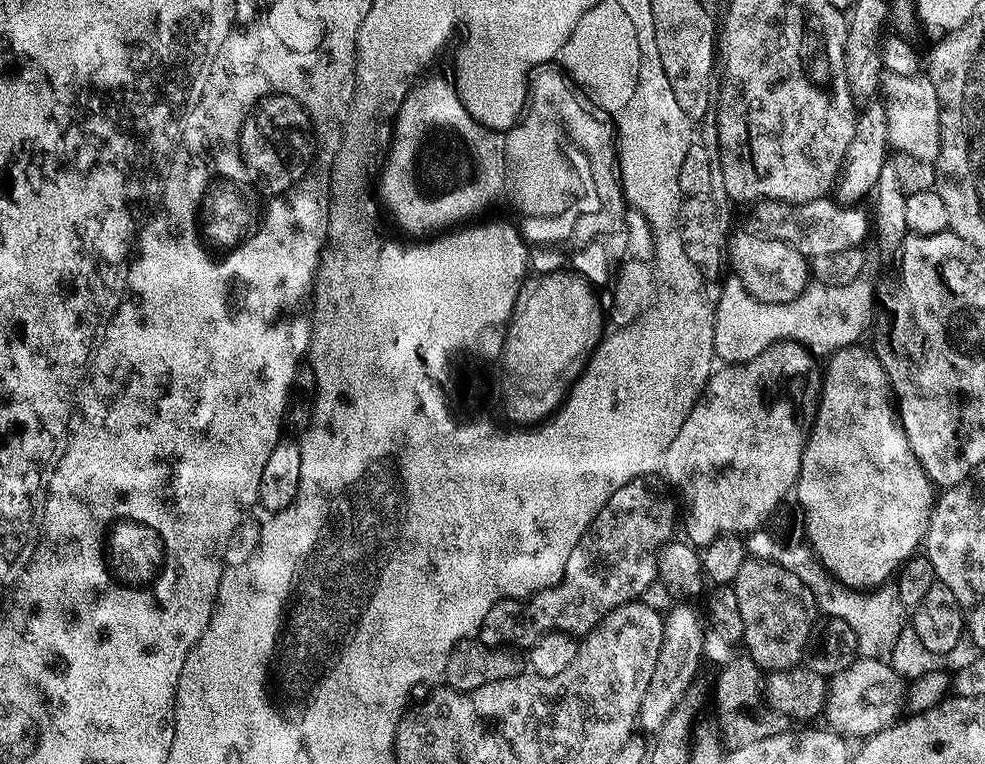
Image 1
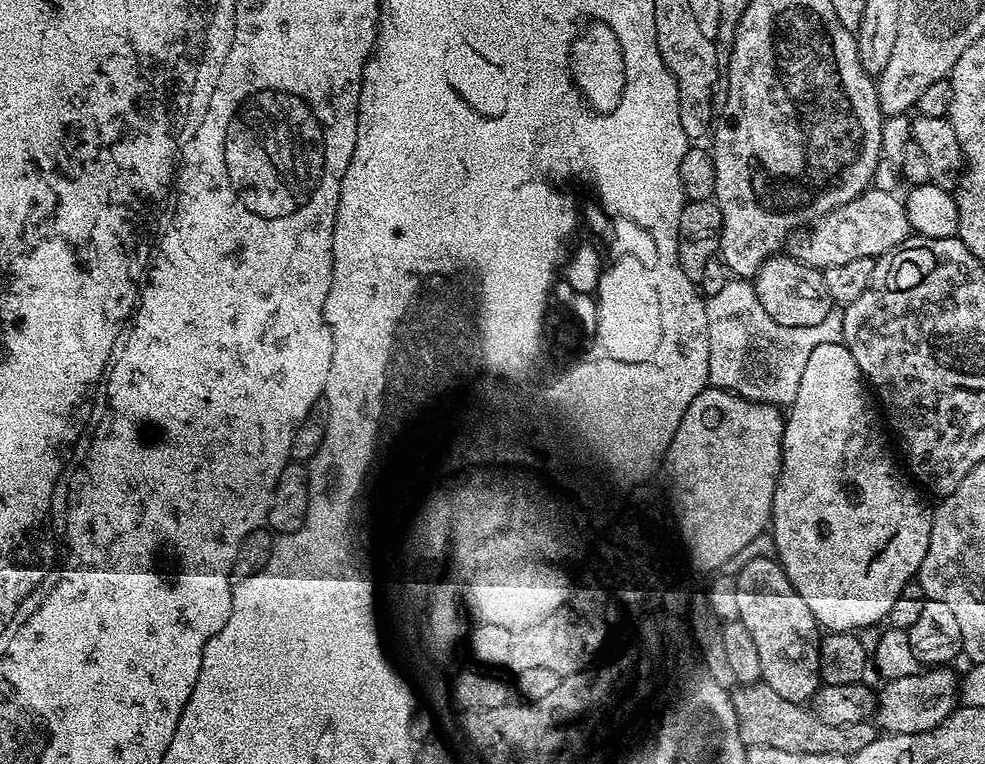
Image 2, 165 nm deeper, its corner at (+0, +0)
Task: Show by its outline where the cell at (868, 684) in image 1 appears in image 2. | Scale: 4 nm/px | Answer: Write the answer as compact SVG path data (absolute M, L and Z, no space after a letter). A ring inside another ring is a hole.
M932 666L918 674L910 674L910 678L887 681L883 685L885 688L878 692L875 723L885 733L894 736L934 730L934 726L941 724L958 707L958 676L952 670L948 666Z

